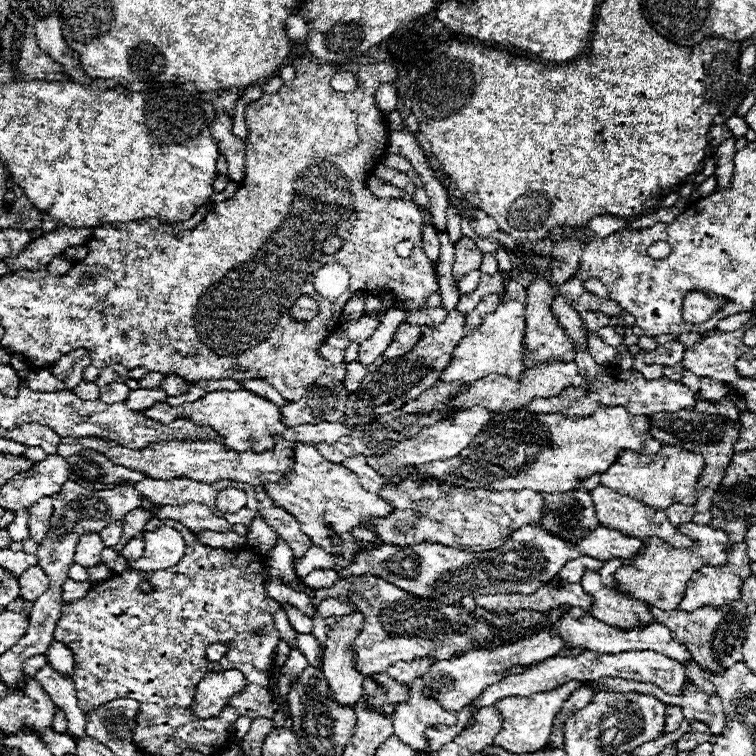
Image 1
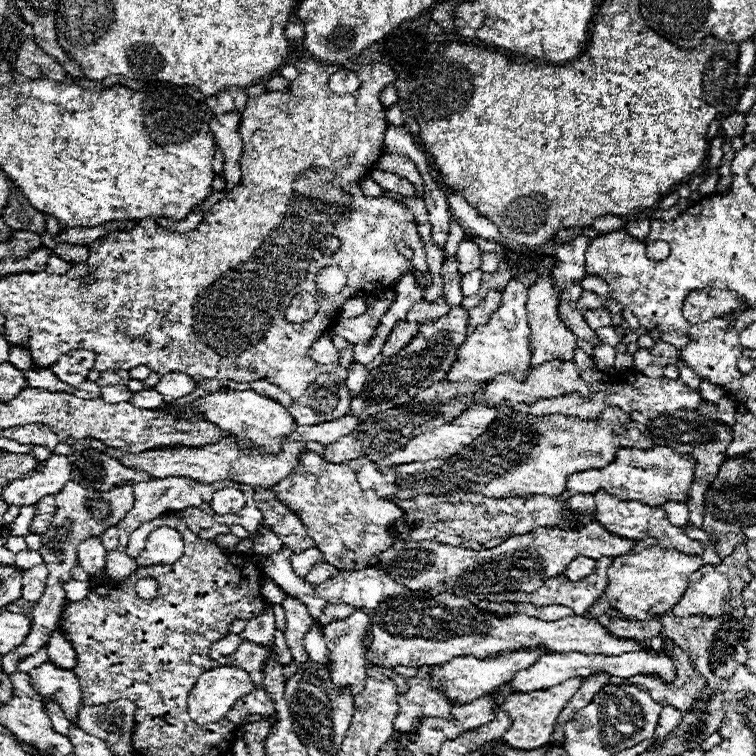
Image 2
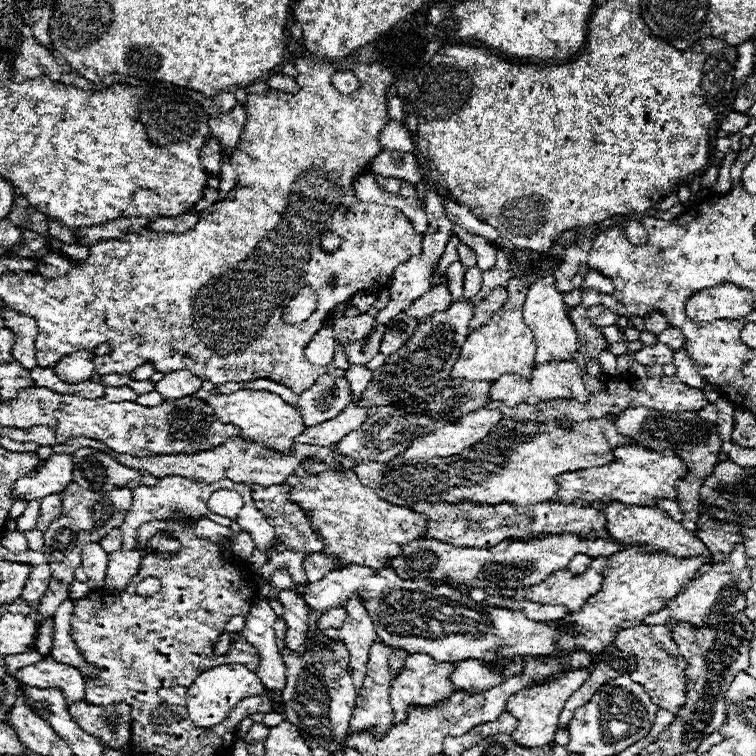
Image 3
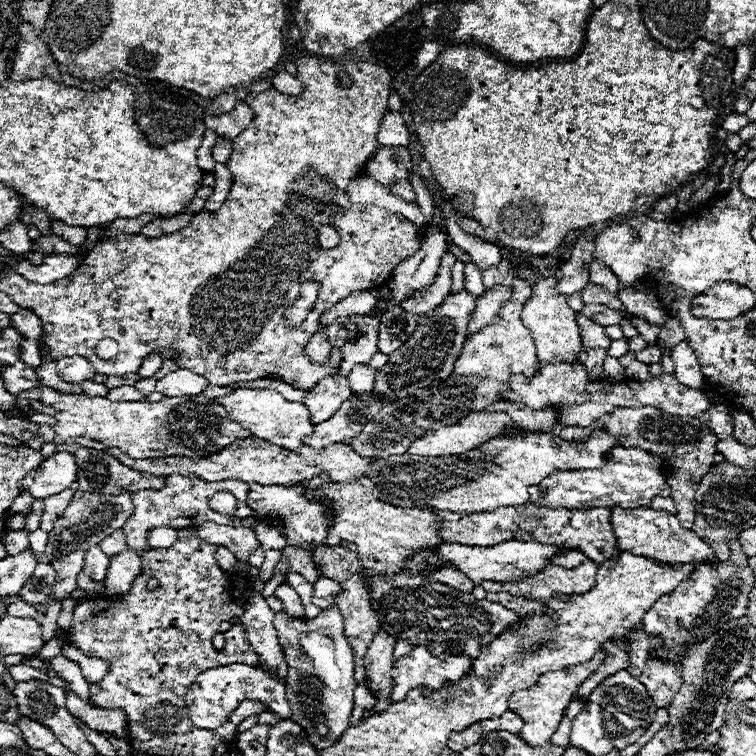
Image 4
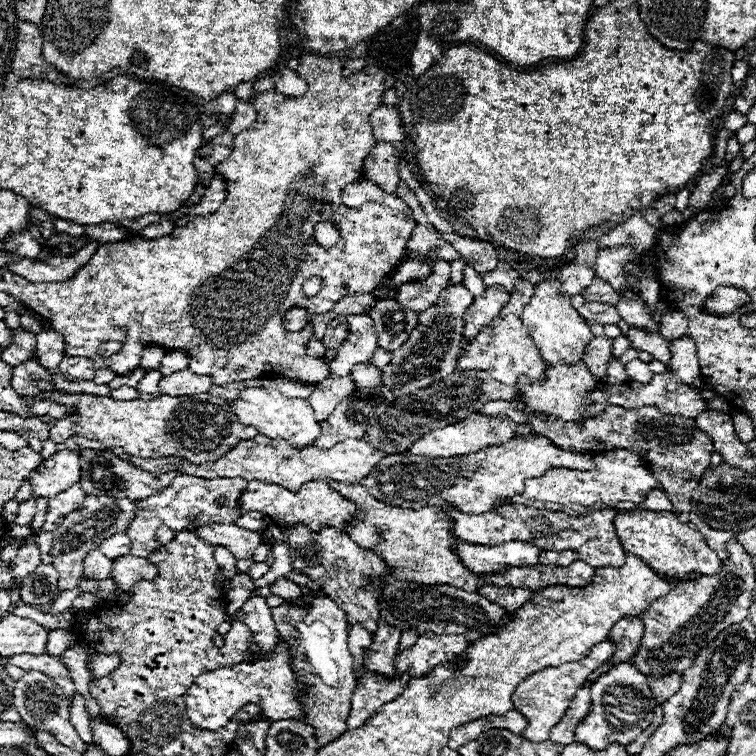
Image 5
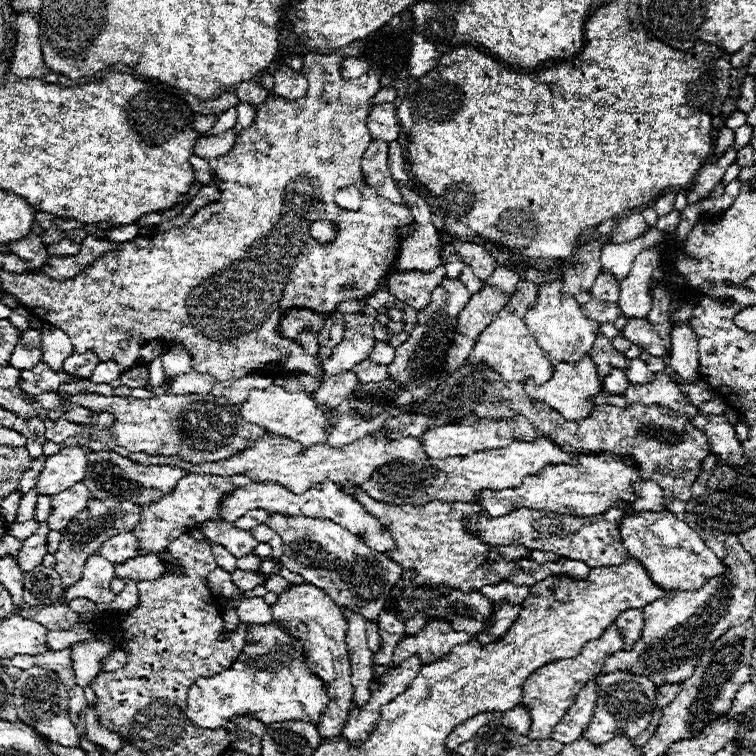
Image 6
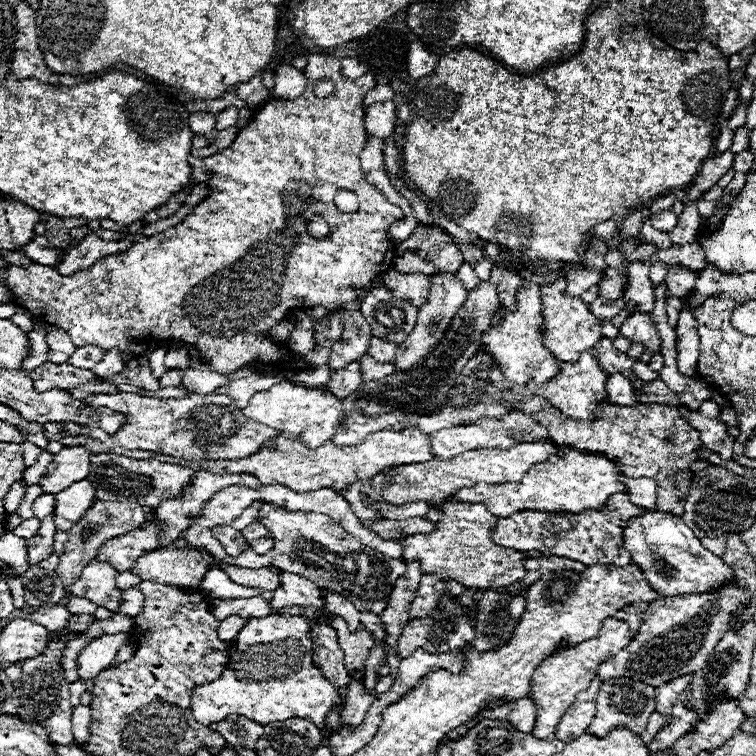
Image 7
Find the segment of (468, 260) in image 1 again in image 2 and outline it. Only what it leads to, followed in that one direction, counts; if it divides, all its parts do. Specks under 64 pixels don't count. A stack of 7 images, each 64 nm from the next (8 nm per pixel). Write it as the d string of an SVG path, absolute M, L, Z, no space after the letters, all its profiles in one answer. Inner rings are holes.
M462 240L458 246L458 252L456 252L460 274L468 274L468 272L480 268L480 256L482 256L482 252L478 250L478 246L472 240Z

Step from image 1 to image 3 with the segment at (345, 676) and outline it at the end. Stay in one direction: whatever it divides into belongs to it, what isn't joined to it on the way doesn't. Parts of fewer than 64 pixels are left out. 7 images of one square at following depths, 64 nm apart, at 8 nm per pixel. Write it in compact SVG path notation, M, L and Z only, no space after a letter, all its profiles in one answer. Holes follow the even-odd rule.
M352 598L344 606L348 608L348 620L338 630L326 630L326 637L332 642L336 642L336 640L344 642L346 650L350 652L348 668L350 668L350 676L354 680L354 688L358 692L366 678L368 652L376 640L376 632L374 632L374 624L372 624L366 608L356 598Z

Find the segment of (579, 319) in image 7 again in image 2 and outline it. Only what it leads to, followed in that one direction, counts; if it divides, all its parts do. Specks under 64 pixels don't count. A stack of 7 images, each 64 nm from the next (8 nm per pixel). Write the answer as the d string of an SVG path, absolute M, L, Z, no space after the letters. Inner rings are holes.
M542 276L538 278L530 288L528 288L528 324L530 324L530 348L532 348L532 358L530 358L530 368L550 362L550 360L572 360L574 350L576 350L576 336L564 326L564 322L558 316L558 294L554 288L552 278Z

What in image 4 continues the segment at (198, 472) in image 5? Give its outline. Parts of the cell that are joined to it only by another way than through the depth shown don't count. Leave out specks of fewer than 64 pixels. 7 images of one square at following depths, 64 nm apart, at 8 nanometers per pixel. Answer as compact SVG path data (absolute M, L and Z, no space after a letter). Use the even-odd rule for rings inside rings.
M76 437L70 442L66 440L64 444L56 446L56 452L70 452L74 454L78 448L96 448L96 450L104 450L108 454L112 454L116 460L120 460L124 466L130 466L134 470L140 472L148 472L152 476L170 476L170 474L180 474L180 476L188 476L188 478L200 478L206 482L218 482L224 478L230 480L242 480L242 482L256 482L262 486L270 486L270 484L278 484L278 486L294 486L302 480L308 480L312 476L320 476L320 472L324 472L324 476L328 476L328 480L340 480L340 482L348 482L354 478L360 478L362 474L368 472L370 464L374 462L374 458L362 458L356 452L352 452L352 448L348 448L346 444L332 444L328 448L312 448L308 444L300 446L300 452L288 452L284 448L276 448L264 440L256 440L256 438L240 438L234 444L222 448L222 452L216 452L212 456L202 456L200 460L190 460L186 456L166 456L166 458L146 458L146 460L138 460L138 458L130 458L128 454L120 452L118 448L108 448L96 440L90 438Z

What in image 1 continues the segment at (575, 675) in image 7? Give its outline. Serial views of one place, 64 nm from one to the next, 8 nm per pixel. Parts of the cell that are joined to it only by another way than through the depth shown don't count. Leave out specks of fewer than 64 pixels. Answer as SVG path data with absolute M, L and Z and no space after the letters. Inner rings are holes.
M568 682L556 690L548 690L548 692L538 692L534 696L528 698L504 698L498 700L494 706L496 710L502 714L504 722L502 722L502 730L498 732L496 740L492 742L492 746L500 746L506 748L508 752L514 754L526 754L526 752L536 752L542 750L552 734L552 722L556 718L556 712L560 712L564 700L568 700L568 696L578 690L582 684L580 682Z

